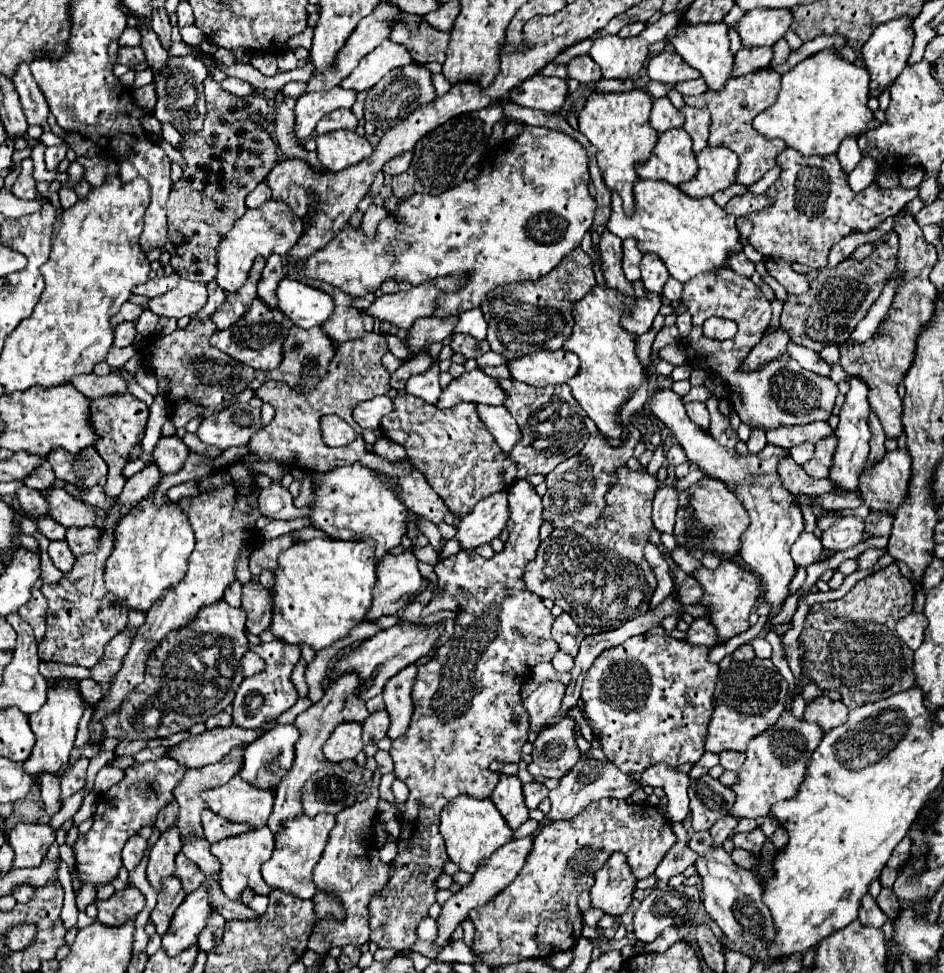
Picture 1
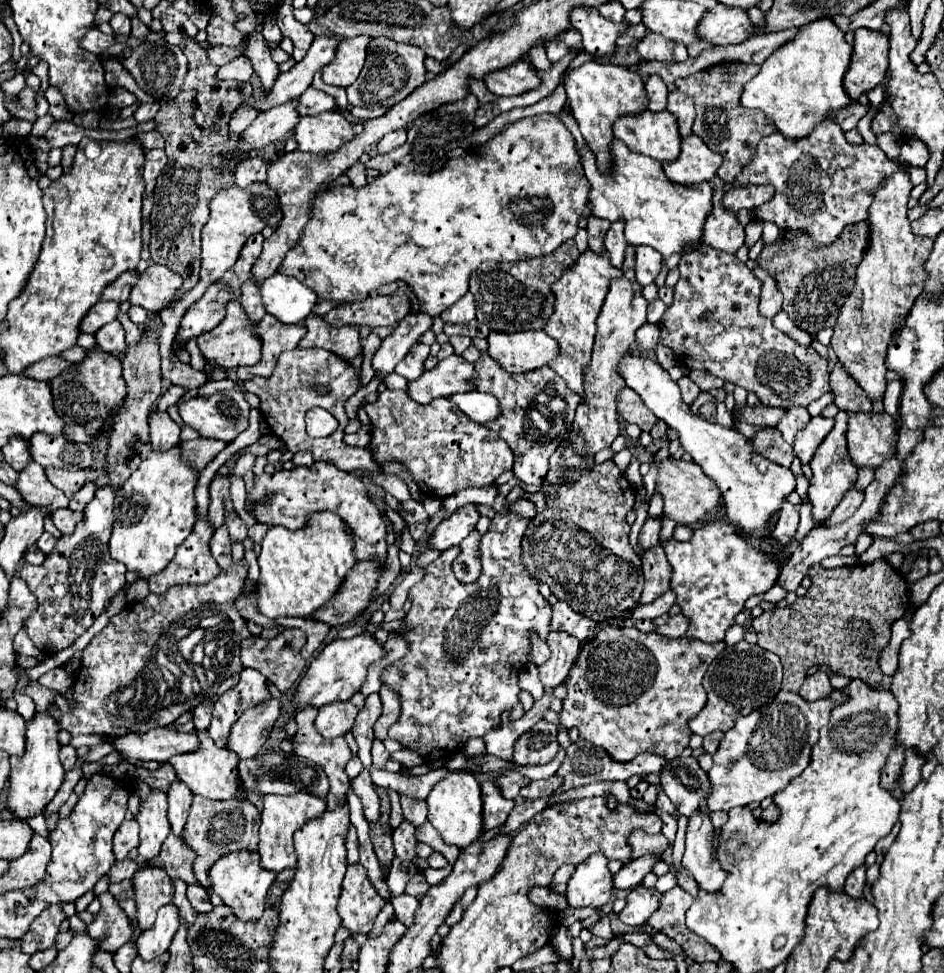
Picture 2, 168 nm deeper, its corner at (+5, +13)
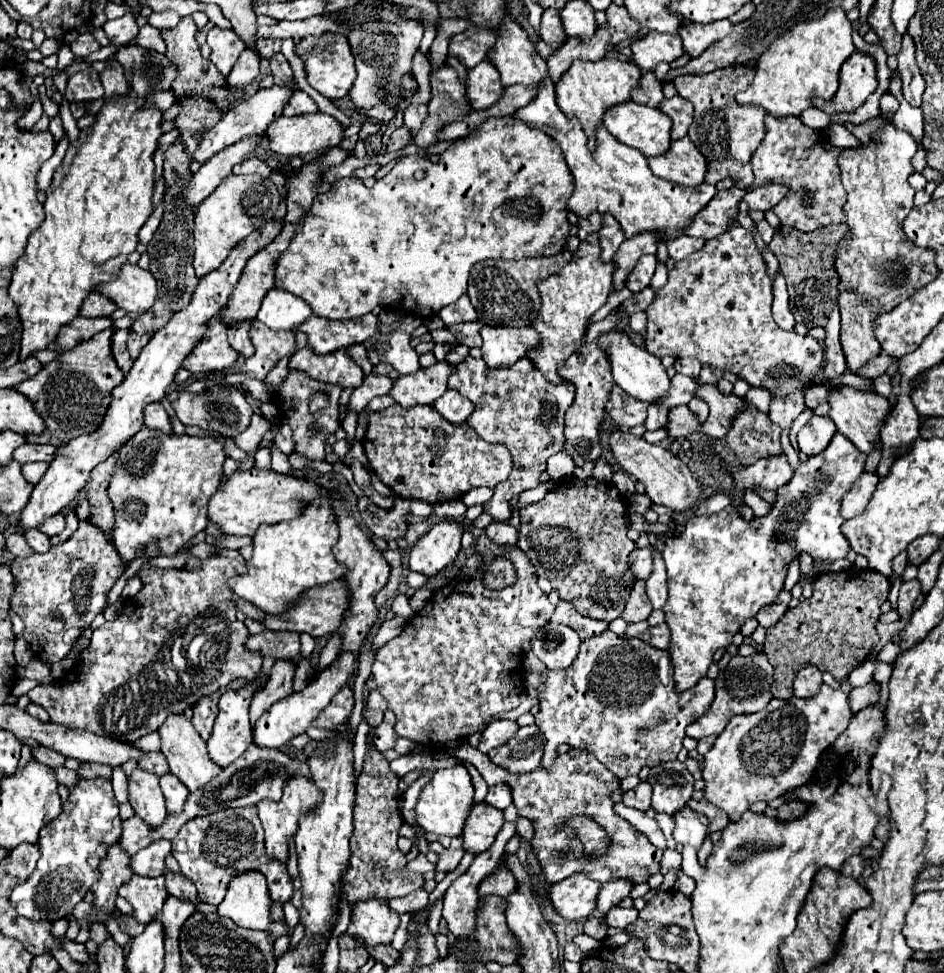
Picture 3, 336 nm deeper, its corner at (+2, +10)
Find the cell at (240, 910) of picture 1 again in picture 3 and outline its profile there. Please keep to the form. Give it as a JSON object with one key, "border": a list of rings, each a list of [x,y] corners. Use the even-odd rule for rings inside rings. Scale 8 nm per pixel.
{"border":[[[156,840],[138,854],[132,856],[132,870],[134,874],[142,876],[160,876],[164,870],[166,856],[172,854],[170,840]]]}

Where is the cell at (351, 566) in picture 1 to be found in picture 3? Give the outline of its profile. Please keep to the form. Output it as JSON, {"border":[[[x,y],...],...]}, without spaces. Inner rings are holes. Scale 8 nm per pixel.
{"border":[[[314,500],[298,520],[280,522],[278,526],[262,526],[254,534],[254,556],[248,560],[248,572],[230,582],[232,590],[252,602],[266,614],[284,614],[290,610],[304,590],[338,580],[346,574],[346,566],[336,560],[332,546],[338,540],[338,520],[330,504]]]}

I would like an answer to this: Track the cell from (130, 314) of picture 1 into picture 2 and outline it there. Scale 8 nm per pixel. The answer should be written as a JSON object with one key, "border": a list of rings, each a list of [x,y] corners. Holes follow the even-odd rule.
{"border":[[[99,301],[95,307],[91,307],[91,311],[87,311],[87,315],[83,319],[83,327],[79,327],[81,333],[95,335],[103,325],[115,321],[117,311],[119,311],[119,303]]]}

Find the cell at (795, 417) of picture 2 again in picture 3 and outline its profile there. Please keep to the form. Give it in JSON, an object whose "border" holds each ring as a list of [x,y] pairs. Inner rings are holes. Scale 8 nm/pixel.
{"border":[[[794,394],[794,398],[772,398],[768,416],[776,426],[790,432],[792,422],[802,414],[802,410],[804,410],[804,398],[802,394]]]}

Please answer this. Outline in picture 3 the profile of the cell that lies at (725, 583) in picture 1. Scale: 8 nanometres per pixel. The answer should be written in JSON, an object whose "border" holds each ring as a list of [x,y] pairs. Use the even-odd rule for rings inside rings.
{"border":[[[836,432],[828,448],[822,450],[818,456],[808,458],[806,464],[802,462],[800,468],[794,472],[794,478],[776,492],[778,502],[774,504],[770,514],[746,522],[742,516],[738,516],[734,508],[726,508],[718,514],[690,518],[680,536],[668,536],[664,540],[662,556],[668,570],[668,602],[664,606],[664,614],[666,624],[672,632],[668,652],[672,656],[674,680],[680,692],[688,690],[702,676],[706,676],[714,652],[718,648],[726,648],[732,642],[732,636],[740,630],[746,618],[756,616],[762,606],[774,602],[784,586],[788,564],[796,554],[808,552],[814,560],[836,560],[844,558],[850,552],[850,542],[842,534],[844,518],[840,518],[840,500],[862,476],[864,462],[866,456],[858,454],[858,450],[850,446],[850,440]]]}

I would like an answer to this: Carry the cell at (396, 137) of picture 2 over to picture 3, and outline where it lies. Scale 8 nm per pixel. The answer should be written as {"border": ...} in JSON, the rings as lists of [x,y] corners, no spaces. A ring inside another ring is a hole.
{"border":[[[402,126],[402,128],[398,128],[398,130],[390,136],[390,142],[388,142],[388,152],[402,150],[408,142],[410,142],[410,130],[408,130],[406,126]]]}

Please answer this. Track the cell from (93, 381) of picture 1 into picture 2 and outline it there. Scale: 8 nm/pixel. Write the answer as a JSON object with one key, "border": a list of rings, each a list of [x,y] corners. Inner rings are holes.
{"border":[[[51,357],[51,359],[41,359],[39,363],[27,367],[27,371],[23,371],[23,377],[29,379],[39,379],[39,381],[49,381],[53,377],[57,377],[61,371],[67,371],[71,367],[71,363],[67,363],[61,357]]]}

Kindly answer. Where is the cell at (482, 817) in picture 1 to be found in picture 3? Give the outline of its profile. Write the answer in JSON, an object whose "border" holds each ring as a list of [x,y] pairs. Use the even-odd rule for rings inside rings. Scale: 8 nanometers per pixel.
{"border":[[[454,766],[446,770],[436,770],[430,784],[424,786],[418,806],[416,806],[416,822],[424,830],[438,836],[462,836],[466,818],[474,804],[474,786],[468,770],[464,766]]]}

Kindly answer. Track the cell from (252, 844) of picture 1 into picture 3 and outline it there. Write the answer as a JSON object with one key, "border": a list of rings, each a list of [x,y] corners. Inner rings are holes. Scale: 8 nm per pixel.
{"border":[[[256,870],[236,874],[226,890],[226,898],[218,904],[218,914],[234,920],[242,928],[266,930],[274,934],[274,938],[288,934],[290,928],[286,924],[274,924],[268,918],[270,910],[270,894],[266,888],[266,876]]]}

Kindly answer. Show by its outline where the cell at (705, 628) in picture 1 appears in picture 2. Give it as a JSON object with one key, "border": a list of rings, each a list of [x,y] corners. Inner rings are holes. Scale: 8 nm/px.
{"border":[[[675,615],[665,625],[655,627],[655,633],[663,635],[663,637],[671,637],[671,639],[685,637],[685,631],[687,631],[687,617],[683,617],[683,615]]]}

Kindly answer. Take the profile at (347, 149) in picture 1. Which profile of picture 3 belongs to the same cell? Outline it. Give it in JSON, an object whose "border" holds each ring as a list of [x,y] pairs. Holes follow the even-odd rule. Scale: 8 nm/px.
{"border":[[[304,114],[304,116],[280,116],[268,126],[270,150],[282,156],[306,156],[330,146],[338,146],[344,140],[344,126],[328,114]]]}

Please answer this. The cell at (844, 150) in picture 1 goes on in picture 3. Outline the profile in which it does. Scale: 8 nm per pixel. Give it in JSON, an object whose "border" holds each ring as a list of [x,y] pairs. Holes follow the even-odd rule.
{"border":[[[814,108],[814,110],[806,110],[806,114],[802,114],[802,122],[810,128],[820,128],[822,130],[832,122],[832,116],[822,112],[820,108]]]}

